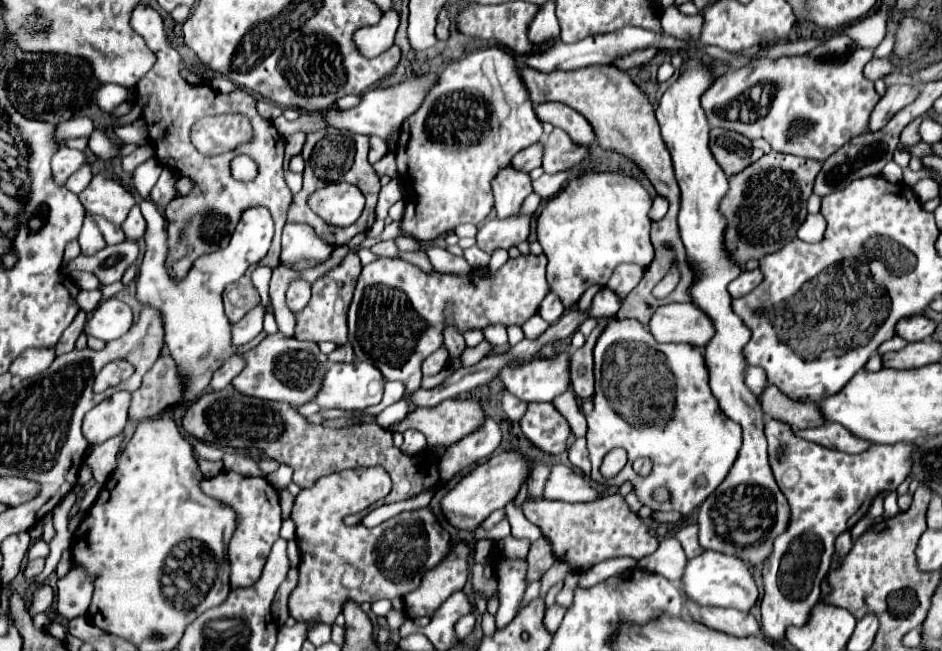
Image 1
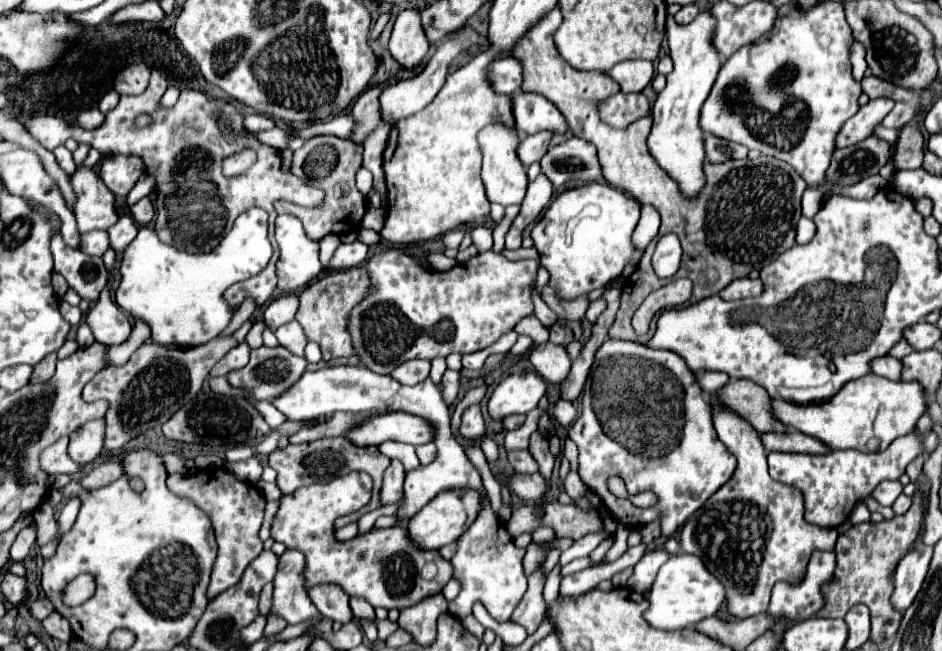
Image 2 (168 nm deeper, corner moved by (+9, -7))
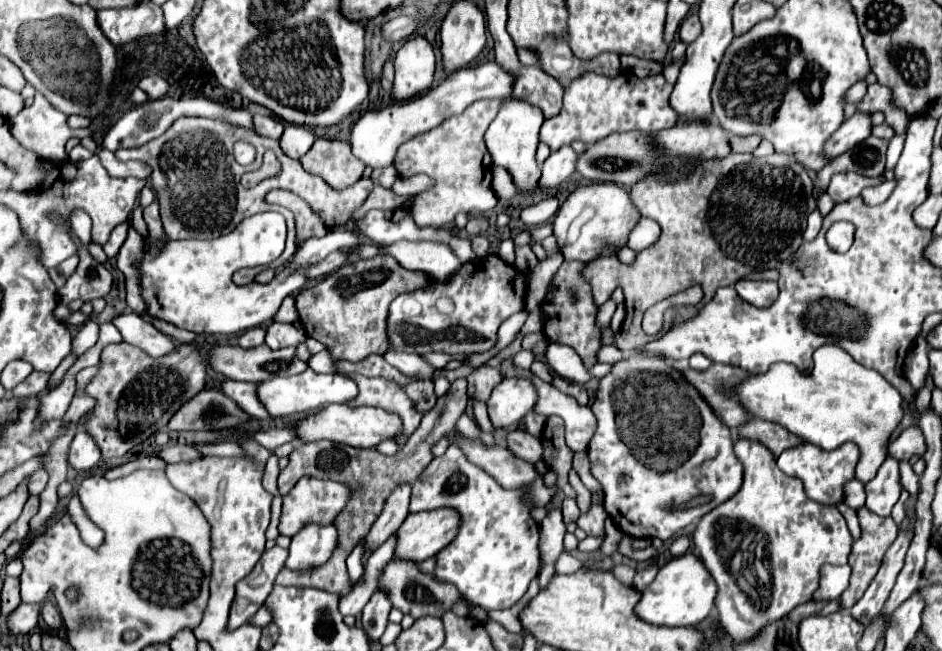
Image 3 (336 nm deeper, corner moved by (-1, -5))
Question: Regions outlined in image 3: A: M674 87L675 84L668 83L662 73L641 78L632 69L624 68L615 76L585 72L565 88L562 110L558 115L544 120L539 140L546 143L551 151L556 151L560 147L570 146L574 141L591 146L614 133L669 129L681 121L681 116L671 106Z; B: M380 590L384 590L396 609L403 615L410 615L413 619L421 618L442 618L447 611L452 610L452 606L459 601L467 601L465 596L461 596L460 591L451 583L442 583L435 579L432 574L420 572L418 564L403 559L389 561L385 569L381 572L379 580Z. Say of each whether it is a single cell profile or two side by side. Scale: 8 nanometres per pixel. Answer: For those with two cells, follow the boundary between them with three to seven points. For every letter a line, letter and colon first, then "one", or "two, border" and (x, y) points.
A: one
B: one

